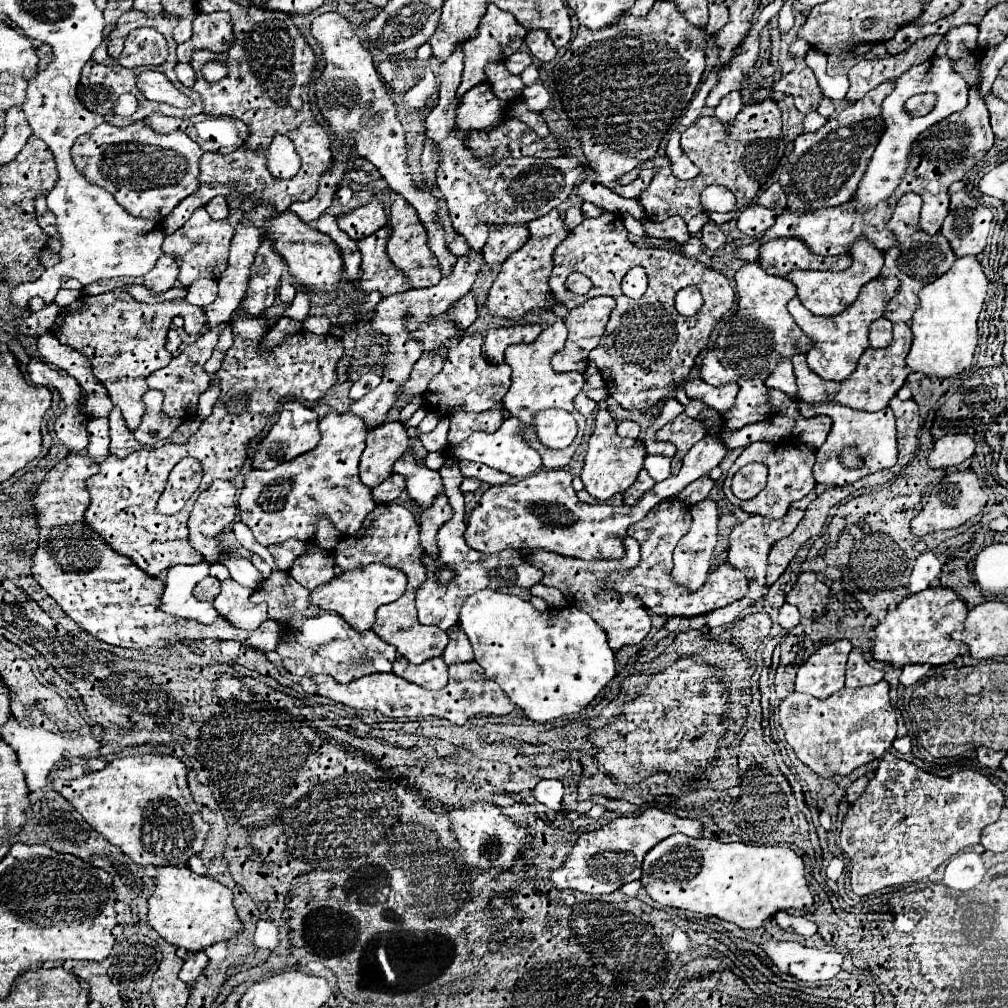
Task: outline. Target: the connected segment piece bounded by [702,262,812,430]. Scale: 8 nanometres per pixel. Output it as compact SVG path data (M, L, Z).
M758 262L744 264L736 272L734 280L738 286L738 314L734 320L742 322L742 326L724 326L724 330L720 330L718 334L716 344L702 360L704 382L712 386L720 386L726 382L740 384L736 404L724 416L724 426L730 430L760 422L772 414L768 406L768 388L764 386L766 376L774 370L778 356L792 358L794 354L808 352L812 346L810 338L806 338L806 334L798 328L786 308L788 300L796 296L796 286L790 280L766 274L758 266Z

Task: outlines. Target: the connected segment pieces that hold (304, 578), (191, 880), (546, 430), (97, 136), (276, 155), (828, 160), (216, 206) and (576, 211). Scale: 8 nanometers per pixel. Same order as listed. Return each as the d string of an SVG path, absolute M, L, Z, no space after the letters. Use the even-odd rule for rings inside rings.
M308 540L306 546L310 546L310 550L302 558L294 560L290 568L290 576L296 582L300 582L304 588L314 590L336 576L334 554L330 550L322 550L322 546L318 546L312 540Z
M158 866L156 890L148 900L148 924L170 944L188 952L228 940L242 932L242 922L232 904L232 892L210 876L200 876L188 866Z
M546 410L536 418L540 440L548 448L566 448L576 436L576 420L564 410Z
M144 120L124 128L102 122L72 146L76 168L92 182L106 188L134 216L162 220L186 196L200 186L200 158L204 150L184 132L160 134L150 130Z
M276 134L268 146L268 154L266 154L266 164L268 164L268 170L274 178L280 178L280 180L290 180L294 178L294 174L298 172L298 154L294 150L294 144L286 138L286 136L280 136Z
M884 82L870 90L862 100L850 102L838 116L828 118L820 130L796 136L794 150L788 156L786 172L780 174L780 184L788 196L786 210L838 206L854 196L856 186L866 172L866 166L870 164L870 156L878 144L878 138L884 132L880 104L892 88L894 82Z
M216 196L212 198L206 206L208 214L214 218L214 220L224 220L228 216L228 204L226 204L226 198L224 196Z
M574 206L574 208L570 208L568 212L566 212L566 218L564 218L564 226L566 226L566 230L570 232L570 230L574 230L574 226L578 226L578 224L582 224L582 212L580 212L580 208L578 206Z

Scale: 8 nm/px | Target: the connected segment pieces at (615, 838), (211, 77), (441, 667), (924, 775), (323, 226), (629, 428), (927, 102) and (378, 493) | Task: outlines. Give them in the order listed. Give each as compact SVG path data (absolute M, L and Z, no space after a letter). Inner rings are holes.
M648 808L640 816L634 818L616 818L598 830L586 832L578 838L572 852L568 854L562 868L552 870L550 878L558 890L570 888L586 894L610 894L632 880L640 880L642 876L642 860L650 848L654 848L664 838L684 832L686 836L700 838L702 822L694 818L678 818L676 814L662 812L658 808Z
M206 62L206 64L202 64L200 72L208 82L218 82L226 76L226 64L224 62Z
M398 657L394 662L392 672L404 680L410 680L426 690L444 688L448 682L448 666L442 658L426 660L424 664L412 664L403 657Z
M886 754L880 760L880 766L874 778L868 782L864 794L850 806L842 822L840 848L852 860L852 890L858 896L864 896L886 886L924 880L924 870L936 870L962 848L978 844L982 828L998 820L1002 806L1004 794L980 772L960 770L950 778L938 778L906 760Z
M322 214L322 216L318 218L318 222L316 222L316 228L318 228L320 232L326 232L326 234L340 246L340 250L356 250L356 248L358 248L356 242L350 240L350 238L338 228L334 216L330 216L330 214Z
M622 420L620 422L620 436L626 436L626 438L638 438L640 434L640 426L632 420Z
M932 94L914 96L914 98L910 98L910 102L908 102L908 112L910 112L912 116L924 116L924 114L928 114L928 112L932 110L932 106L934 106L934 96L932 96Z
M392 474L392 476L388 478L388 482L378 484L378 486L372 490L372 492L374 492L374 500L376 500L378 504L388 504L388 502L396 500L396 498L402 494L404 488L406 488L404 478L402 478L400 474Z

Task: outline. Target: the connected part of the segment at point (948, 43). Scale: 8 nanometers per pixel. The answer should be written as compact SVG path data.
M962 24L956 28L950 28L948 34L944 34L936 54L946 54L950 56L956 64L954 68L966 78L966 82L970 86L974 86L980 80L980 58L982 52L978 50L976 44L976 36L978 36L978 26L974 24Z

